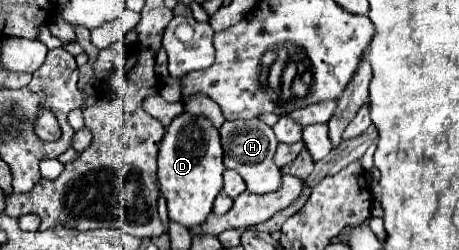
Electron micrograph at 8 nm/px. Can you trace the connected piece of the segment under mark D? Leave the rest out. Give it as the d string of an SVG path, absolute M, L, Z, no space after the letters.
M183 112L177 116L159 146L159 186L167 200L169 220L185 228L205 222L211 214L213 200L223 188L223 150L219 140L219 130L211 126L209 120L201 116L191 116Z

